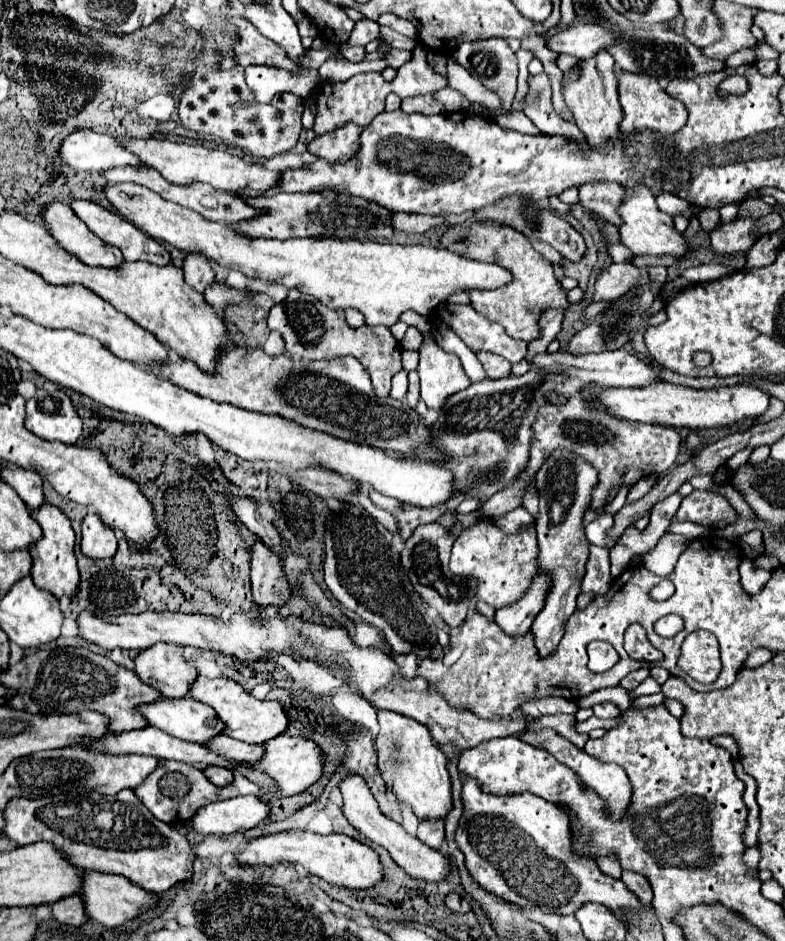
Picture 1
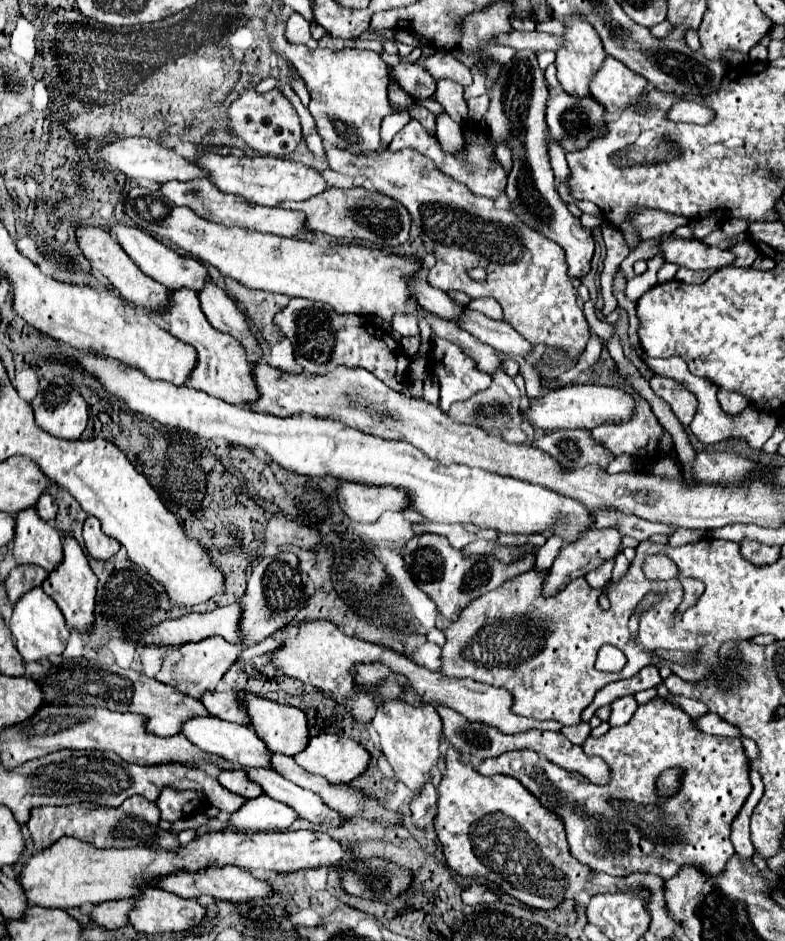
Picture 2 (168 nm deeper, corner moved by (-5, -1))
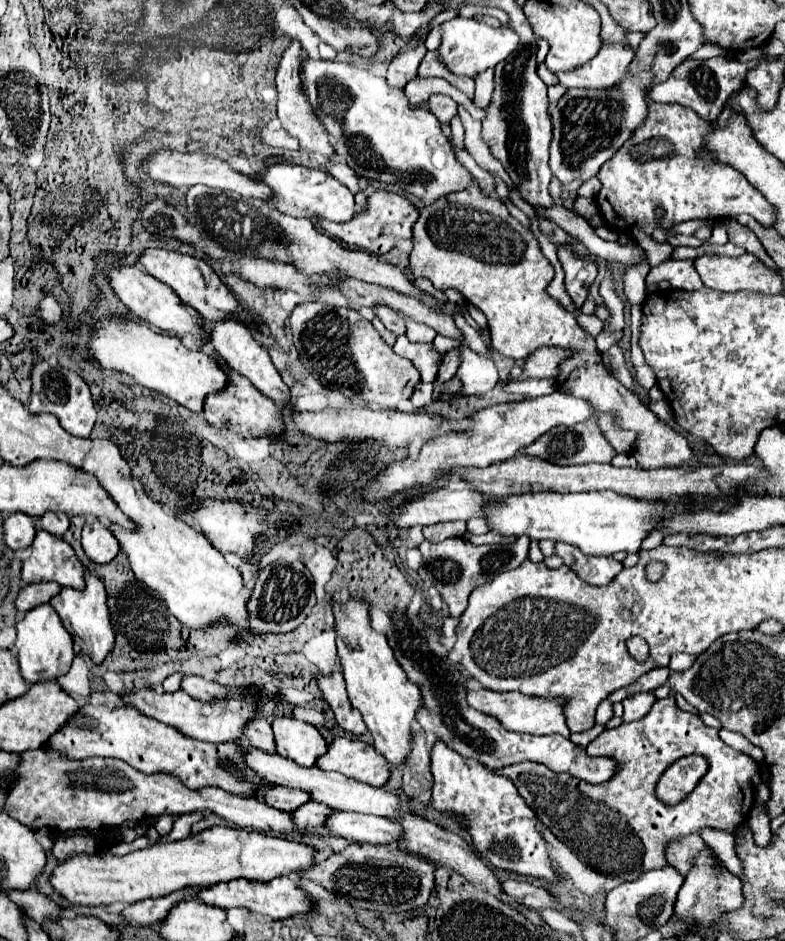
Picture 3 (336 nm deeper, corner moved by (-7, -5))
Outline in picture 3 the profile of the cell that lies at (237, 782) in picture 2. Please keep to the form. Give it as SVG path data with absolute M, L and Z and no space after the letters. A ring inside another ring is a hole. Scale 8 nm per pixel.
M272 786L272 788L260 788L256 792L258 800L268 802L270 806L276 806L278 810L286 810L286 812L294 812L296 808L300 808L302 804L310 802L310 794L304 790L294 790L294 788L286 788L286 786Z

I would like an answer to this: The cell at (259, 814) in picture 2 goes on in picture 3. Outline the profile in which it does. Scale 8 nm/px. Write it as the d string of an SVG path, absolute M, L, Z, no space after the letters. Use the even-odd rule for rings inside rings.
M308 802L308 806L300 806L300 810L294 810L292 812L292 820L298 824L298 826L324 826L326 818L330 814L334 814L336 810L326 806L326 804L320 804L320 802Z

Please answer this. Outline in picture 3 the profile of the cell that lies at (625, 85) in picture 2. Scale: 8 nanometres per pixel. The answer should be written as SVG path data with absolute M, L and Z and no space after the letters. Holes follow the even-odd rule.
M602 42L598 54L582 66L574 70L556 72L560 84L564 88L598 88L604 90L608 86L616 86L624 76L628 62L632 62L634 50L624 44Z

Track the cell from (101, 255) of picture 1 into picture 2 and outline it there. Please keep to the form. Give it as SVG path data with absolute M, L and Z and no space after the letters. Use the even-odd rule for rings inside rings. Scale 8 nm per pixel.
M80 226L80 228L76 228L76 242L78 242L78 248L82 250L82 254L88 258L92 272L100 272L102 276L106 276L110 280L110 284L114 286L116 294L124 296L126 300L130 300L138 306L146 306L148 310L164 308L168 304L168 288L154 282L150 276L142 274L138 270L138 266L134 264L134 260L128 258L128 254L122 250L122 246L106 230L102 230L98 226Z

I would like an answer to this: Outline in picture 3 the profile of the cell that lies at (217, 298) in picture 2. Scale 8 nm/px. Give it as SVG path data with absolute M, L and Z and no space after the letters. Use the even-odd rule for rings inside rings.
M224 320L224 322L216 322L214 326L212 326L212 348L214 348L214 352L230 366L230 370L234 370L234 372L238 372L238 374L242 374L242 376L246 376L252 384L254 384L254 388L258 388L264 396L268 396L270 400L274 400L276 404L290 404L290 388L282 382L282 378L280 378L280 374L278 374L278 370L274 368L274 364L272 364L272 360L270 360L270 356L268 356L268 352L266 352L266 348L262 348L256 340L254 340L254 336L252 336L252 332L244 326L244 324L240 324L240 322L236 322L236 320Z

